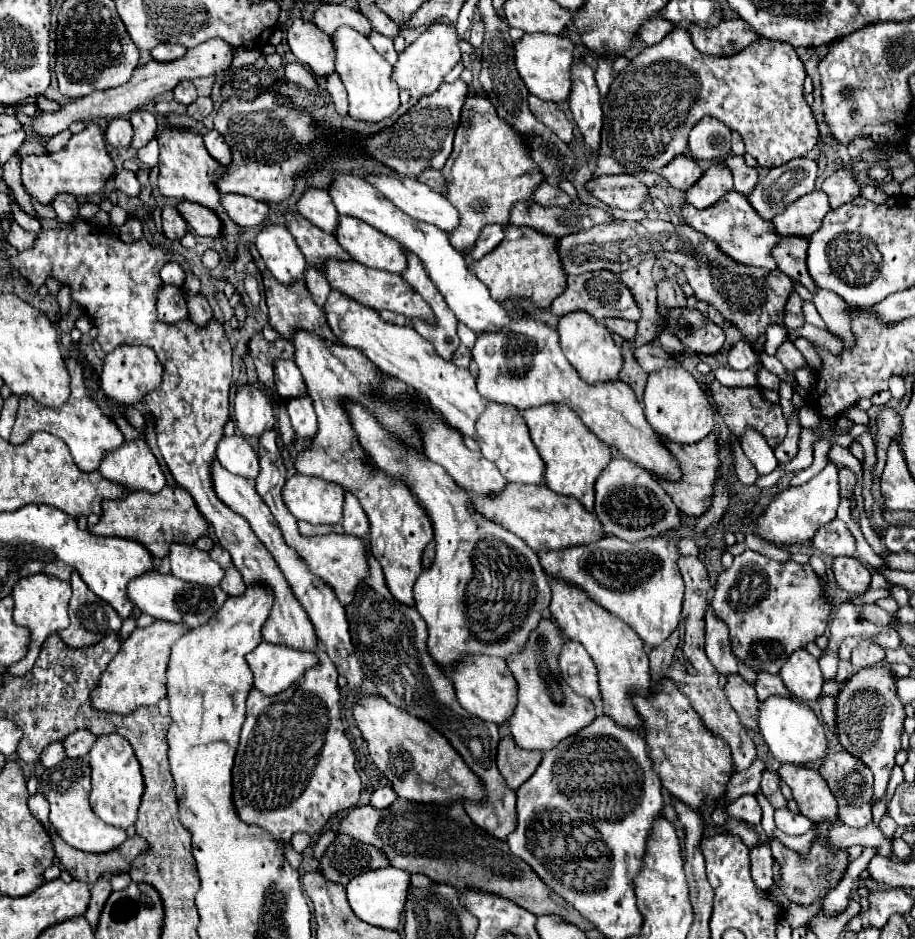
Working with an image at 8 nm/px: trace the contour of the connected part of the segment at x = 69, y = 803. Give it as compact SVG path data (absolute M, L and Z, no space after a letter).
M64 758L54 768L46 768L40 778L40 790L50 804L50 822L56 834L82 852L110 852L126 840L122 828L102 822L90 808L90 764L84 758Z

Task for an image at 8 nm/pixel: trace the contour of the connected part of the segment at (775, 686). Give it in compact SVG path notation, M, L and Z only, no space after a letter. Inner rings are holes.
M758 674L758 682L756 682L756 692L758 698L764 702L770 696L782 696L782 698L792 698L792 694L786 690L786 686L782 684L780 676L774 674Z

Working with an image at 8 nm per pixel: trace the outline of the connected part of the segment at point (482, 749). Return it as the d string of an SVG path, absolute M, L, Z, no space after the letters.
M370 562L370 576L360 584L354 602L346 606L346 616L350 622L356 658L360 660L366 678L376 684L380 696L384 696L390 704L408 714L414 714L416 718L422 718L448 738L448 742L466 760L474 774L480 776L488 792L486 804L464 802L466 814L490 836L506 840L516 826L516 792L506 786L502 774L496 768L496 746L500 740L498 726L494 722L474 718L462 710L456 700L452 680L426 650L426 622L422 622L422 616L418 610L414 610L414 606L398 604L394 600L378 562Z

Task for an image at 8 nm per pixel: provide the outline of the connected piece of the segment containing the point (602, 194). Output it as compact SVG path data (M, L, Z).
M628 174L592 178L584 188L592 198L620 210L638 210L648 200L648 188L636 176Z

